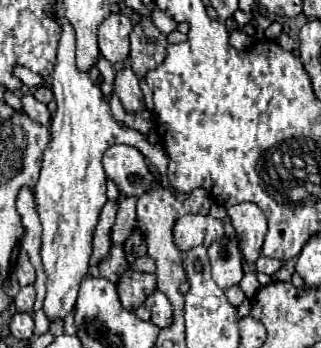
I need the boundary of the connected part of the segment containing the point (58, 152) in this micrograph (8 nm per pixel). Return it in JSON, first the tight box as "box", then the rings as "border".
{"box":[34,18,168,320],"border":[[[58,18],[62,26],[58,62],[52,74],[52,90],[58,102],[58,112],[52,118],[52,140],[44,152],[40,182],[34,188],[34,202],[44,226],[42,234],[42,262],[48,274],[48,292],[44,298],[44,312],[50,320],[64,318],[76,304],[80,278],[88,272],[92,254],[92,234],[98,224],[100,210],[106,202],[106,176],[102,170],[102,154],[112,144],[128,144],[138,148],[146,160],[166,176],[168,156],[160,146],[148,142],[146,134],[120,126],[104,100],[100,86],[92,82],[86,72],[80,72],[74,62],[74,30],[66,18]]]}

